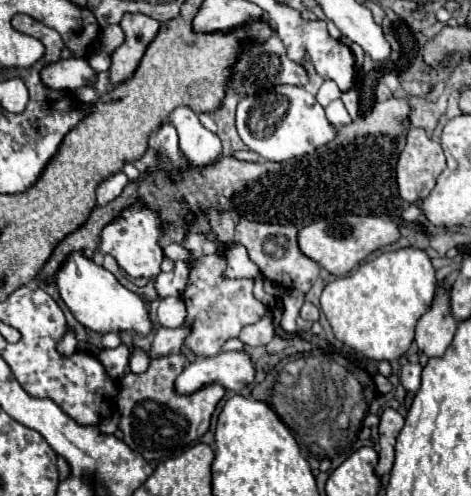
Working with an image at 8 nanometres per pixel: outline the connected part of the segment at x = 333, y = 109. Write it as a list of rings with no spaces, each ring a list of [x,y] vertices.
[[[336,99],[336,101],[332,101],[332,103],[326,107],[326,117],[328,117],[328,121],[330,121],[332,125],[336,125],[336,127],[348,125],[348,123],[352,121],[350,115],[348,115],[348,111],[346,111],[346,107],[344,107],[344,103],[342,103],[342,99]]]

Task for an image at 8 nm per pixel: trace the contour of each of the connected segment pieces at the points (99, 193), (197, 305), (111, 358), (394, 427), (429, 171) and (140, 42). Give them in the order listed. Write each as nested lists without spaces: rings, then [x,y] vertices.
[[[120,171],[120,173],[114,173],[112,177],[108,177],[106,181],[102,181],[96,189],[96,197],[98,197],[98,205],[106,205],[110,203],[114,197],[118,197],[124,189],[124,185],[128,183],[128,177]]]
[[[208,255],[204,259],[196,259],[190,269],[190,279],[184,289],[184,303],[186,303],[186,323],[194,321],[192,333],[186,339],[186,347],[196,355],[218,355],[224,341],[238,337],[240,329],[246,325],[256,323],[264,313],[266,307],[254,299],[252,293],[252,279],[224,279],[222,271],[226,267],[226,259],[222,255]]]
[[[124,343],[118,345],[116,349],[102,349],[100,351],[100,361],[104,363],[104,367],[112,379],[124,377],[124,371],[128,367],[128,357],[130,357],[130,349]]]
[[[384,409],[384,413],[380,415],[380,425],[378,425],[378,433],[380,433],[380,461],[376,467],[378,475],[386,475],[392,465],[394,465],[394,443],[396,437],[400,433],[400,429],[404,427],[404,417],[396,411],[396,409]]]
[[[412,127],[396,167],[400,197],[408,203],[416,203],[428,197],[444,167],[446,157],[442,153],[442,147],[432,141],[424,133],[424,129]]]
[[[130,13],[130,15],[122,17],[120,27],[122,27],[126,39],[124,39],[122,47],[118,47],[110,55],[110,69],[108,69],[110,85],[122,83],[134,73],[148,43],[156,37],[160,23],[156,19],[150,19],[148,15]]]

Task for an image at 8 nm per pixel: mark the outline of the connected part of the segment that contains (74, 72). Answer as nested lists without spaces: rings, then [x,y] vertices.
[[[60,59],[42,69],[42,83],[56,91],[74,91],[78,87],[90,85],[90,81],[94,81],[94,71],[86,59]]]

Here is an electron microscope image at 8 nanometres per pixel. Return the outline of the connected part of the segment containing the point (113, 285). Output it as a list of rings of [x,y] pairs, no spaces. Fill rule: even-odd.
[[[80,251],[70,253],[66,261],[62,263],[62,267],[56,271],[56,287],[60,291],[62,301],[74,313],[74,317],[92,331],[98,331],[98,333],[118,331],[120,333],[128,329],[138,335],[146,335],[154,327],[148,321],[148,309],[144,307],[142,297],[122,287],[110,271],[106,271],[102,265],[96,265],[92,259],[88,259]]]

